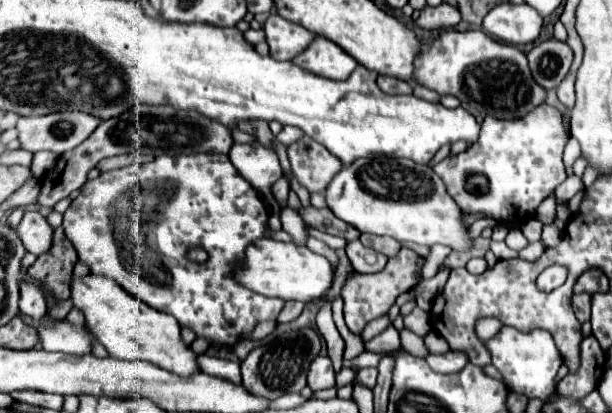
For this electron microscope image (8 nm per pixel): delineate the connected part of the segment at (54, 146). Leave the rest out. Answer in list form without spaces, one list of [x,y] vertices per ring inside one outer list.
[[[53,112],[47,116],[23,116],[17,122],[17,130],[19,130],[21,148],[29,152],[49,150],[55,154],[65,154],[75,146],[79,146],[83,140],[87,140],[95,132],[97,124],[101,124],[101,120],[87,112]]]

